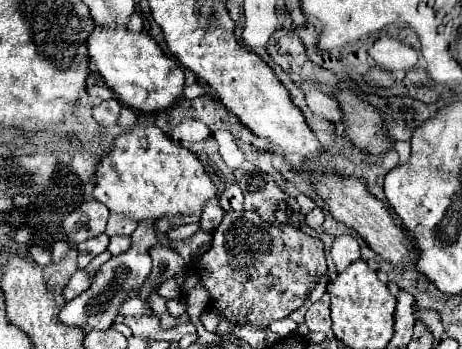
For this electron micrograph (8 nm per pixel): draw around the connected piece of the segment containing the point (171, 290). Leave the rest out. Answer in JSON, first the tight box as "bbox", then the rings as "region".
{"bbox":[156,278,180,300],"region":[[[174,278],[156,284],[156,292],[158,292],[162,298],[166,298],[166,300],[170,300],[170,298],[180,298],[180,288],[178,288],[178,284],[176,284]]]}

